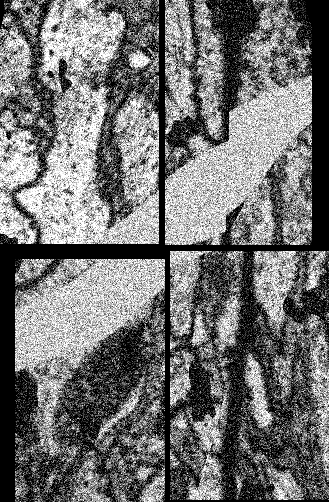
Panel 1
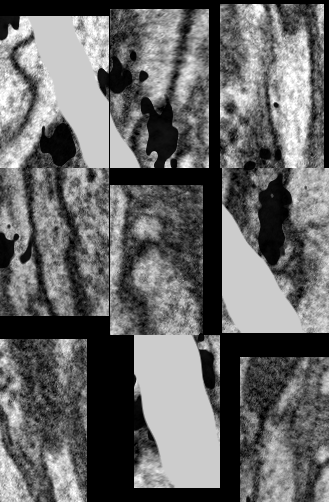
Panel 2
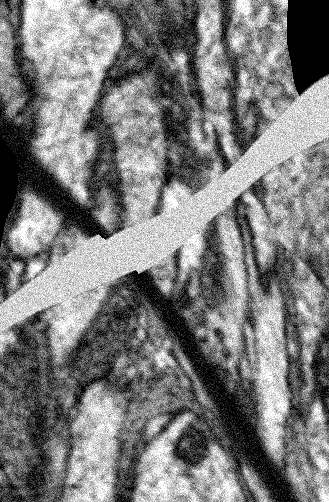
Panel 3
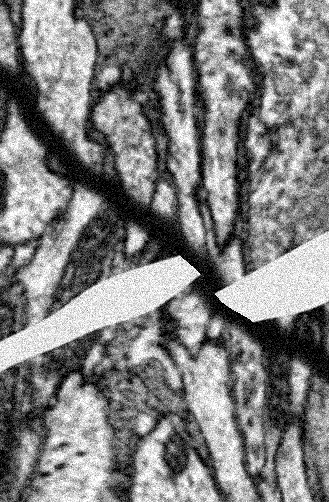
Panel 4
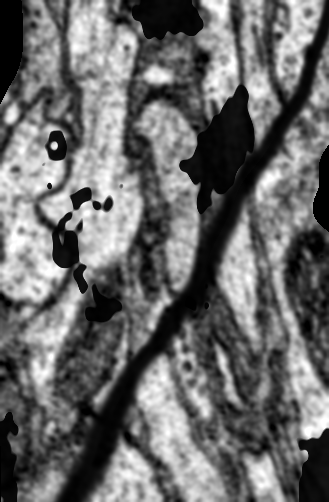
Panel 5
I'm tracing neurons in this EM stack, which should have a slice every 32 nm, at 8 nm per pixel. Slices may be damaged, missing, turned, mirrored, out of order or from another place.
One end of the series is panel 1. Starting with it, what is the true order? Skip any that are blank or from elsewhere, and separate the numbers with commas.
1, 5, 2, 4, 3

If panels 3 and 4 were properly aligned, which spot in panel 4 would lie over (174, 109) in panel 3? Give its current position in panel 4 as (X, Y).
(152, 98)

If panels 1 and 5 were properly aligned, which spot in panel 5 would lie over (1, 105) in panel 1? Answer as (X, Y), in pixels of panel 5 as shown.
(31, 98)

